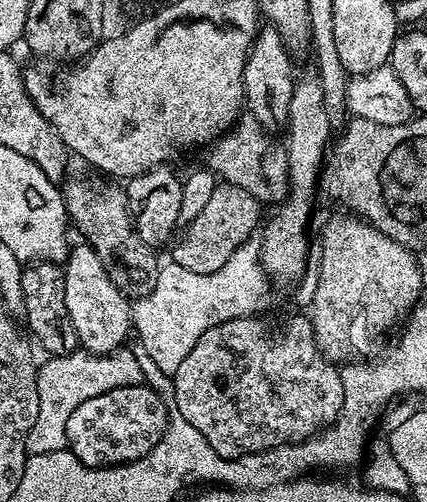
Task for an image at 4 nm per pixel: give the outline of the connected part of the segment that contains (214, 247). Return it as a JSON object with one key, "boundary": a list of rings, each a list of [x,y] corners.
{"boundary":[[[223,182],[213,190],[213,195],[209,197],[209,202],[205,206],[205,210],[201,210],[201,214],[197,214],[197,218],[193,218],[193,222],[186,225],[183,237],[178,237],[179,245],[172,250],[170,259],[174,263],[185,266],[185,270],[193,270],[193,274],[213,274],[213,270],[221,270],[221,266],[225,266],[225,262],[229,262],[237,249],[239,249],[246,240],[252,239],[256,235],[259,224],[259,208],[260,201],[254,200],[248,192],[241,190],[237,186]]]}

